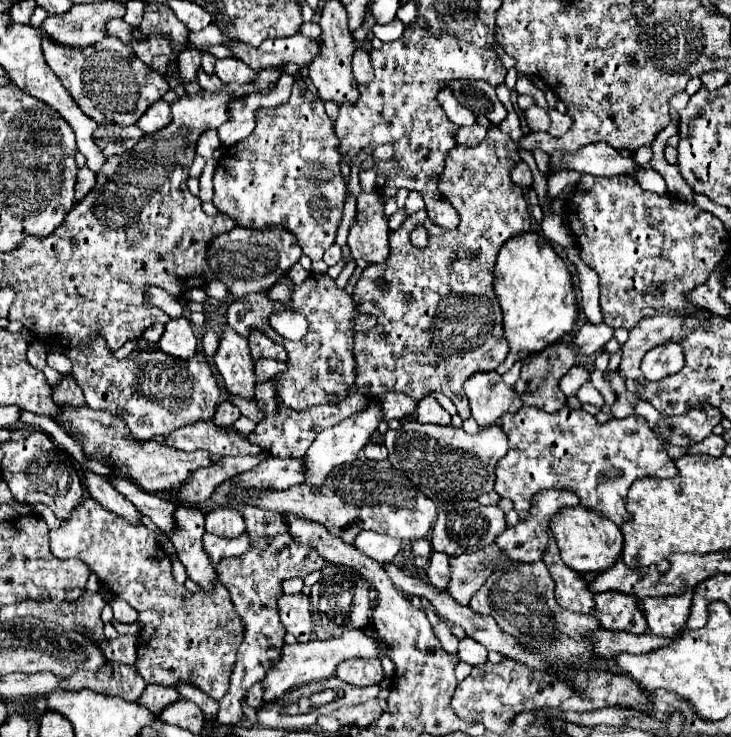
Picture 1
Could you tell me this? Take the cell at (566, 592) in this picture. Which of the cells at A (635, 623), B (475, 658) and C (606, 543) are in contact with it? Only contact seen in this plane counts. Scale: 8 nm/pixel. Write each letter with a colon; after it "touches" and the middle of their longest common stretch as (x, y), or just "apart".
A: touches (594, 606)
B: apart
C: touches (563, 560)

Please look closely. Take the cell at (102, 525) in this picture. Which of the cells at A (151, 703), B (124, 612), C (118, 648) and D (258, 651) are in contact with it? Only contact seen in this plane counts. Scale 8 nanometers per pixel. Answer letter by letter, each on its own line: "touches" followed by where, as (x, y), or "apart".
A: touches (163, 685)
B: touches (128, 604)
C: touches (136, 651)
D: touches (241, 641)

